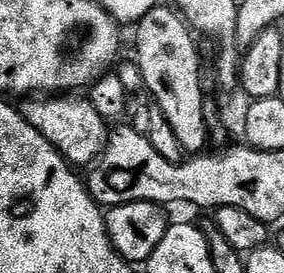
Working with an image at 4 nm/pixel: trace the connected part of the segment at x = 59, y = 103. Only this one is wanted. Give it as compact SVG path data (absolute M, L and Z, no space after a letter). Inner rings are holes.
M65 93L60 97L29 97L22 103L25 104L20 104L19 110L25 120L74 168L88 168L105 154L105 144L109 142L111 131L105 128L108 127L107 120L99 117L95 105L88 98Z

